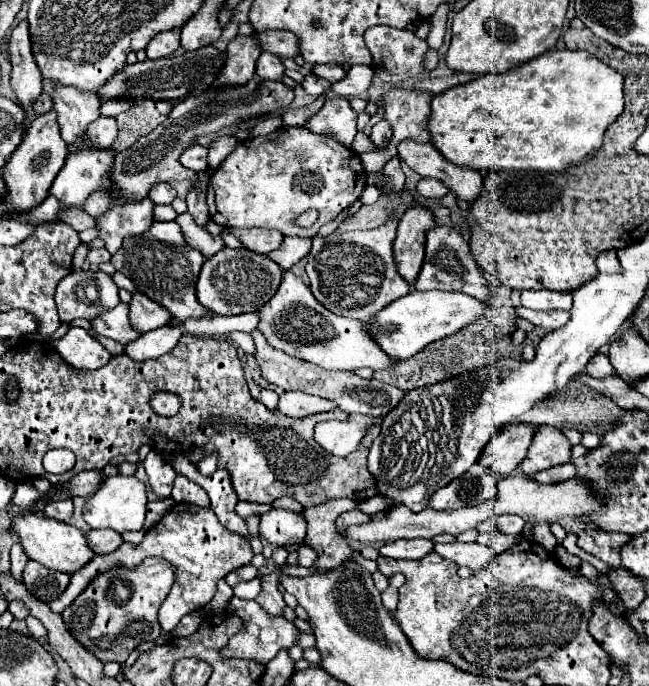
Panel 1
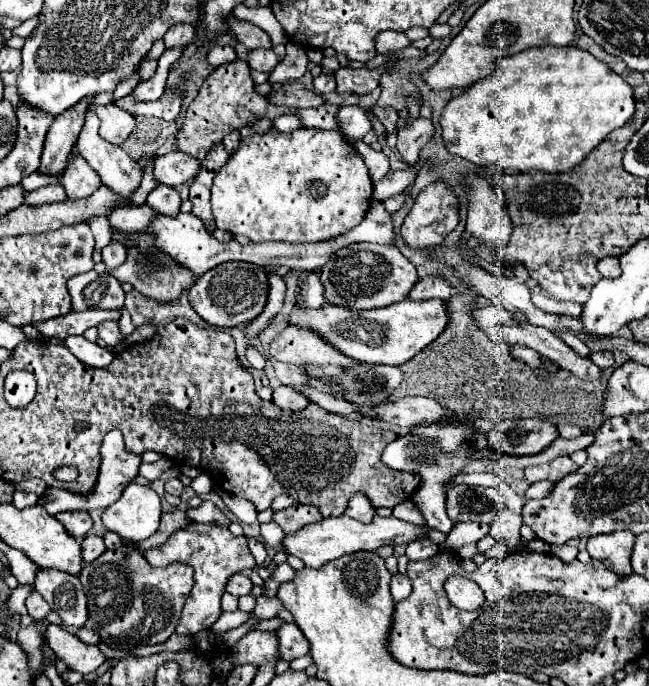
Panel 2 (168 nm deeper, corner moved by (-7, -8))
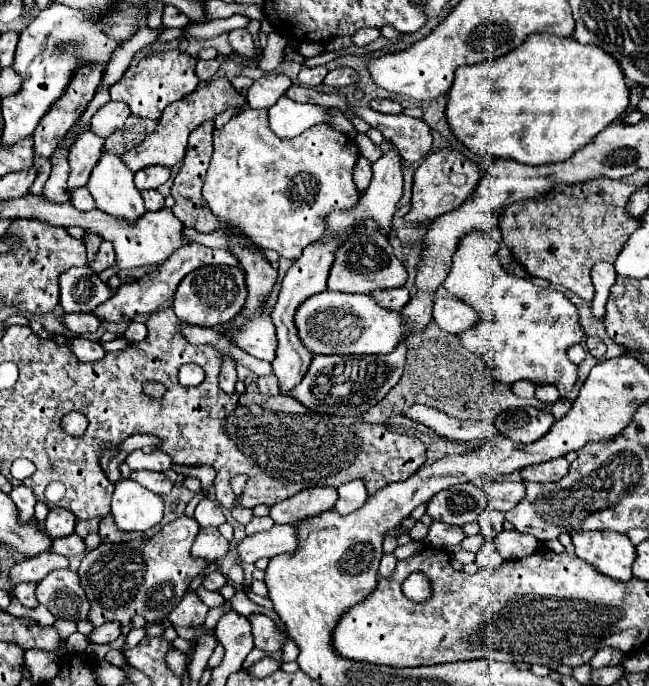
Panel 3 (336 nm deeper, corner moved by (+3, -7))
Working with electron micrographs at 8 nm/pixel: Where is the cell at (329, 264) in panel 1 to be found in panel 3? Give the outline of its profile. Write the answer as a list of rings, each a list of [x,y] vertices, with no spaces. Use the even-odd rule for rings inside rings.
[[[380,234],[356,236],[346,240],[336,252],[336,258],[328,276],[328,288],[336,292],[348,292],[348,294],[372,294],[376,290],[404,286],[406,278],[408,274],[404,264],[394,256],[392,246],[384,236]]]

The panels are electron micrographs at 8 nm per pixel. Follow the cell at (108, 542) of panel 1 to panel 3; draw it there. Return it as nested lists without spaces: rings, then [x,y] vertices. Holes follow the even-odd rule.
[[[70,534],[70,536],[64,536],[64,538],[52,540],[52,550],[56,554],[62,554],[62,556],[70,558],[70,556],[76,556],[76,554],[86,552],[86,544],[84,544],[84,538],[82,536]]]

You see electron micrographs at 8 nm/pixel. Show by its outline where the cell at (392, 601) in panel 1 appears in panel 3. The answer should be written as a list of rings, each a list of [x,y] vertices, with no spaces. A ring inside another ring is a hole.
[[[386,554],[386,556],[382,556],[378,576],[380,576],[380,578],[392,578],[394,568],[396,568],[396,558],[394,558],[394,554]]]

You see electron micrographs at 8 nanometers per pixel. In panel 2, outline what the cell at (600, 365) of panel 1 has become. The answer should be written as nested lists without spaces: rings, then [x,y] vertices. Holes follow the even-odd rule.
[[[596,351],[596,353],[590,353],[590,359],[592,359],[600,369],[606,369],[606,367],[612,367],[612,365],[614,365],[614,355],[612,355],[612,351]]]

